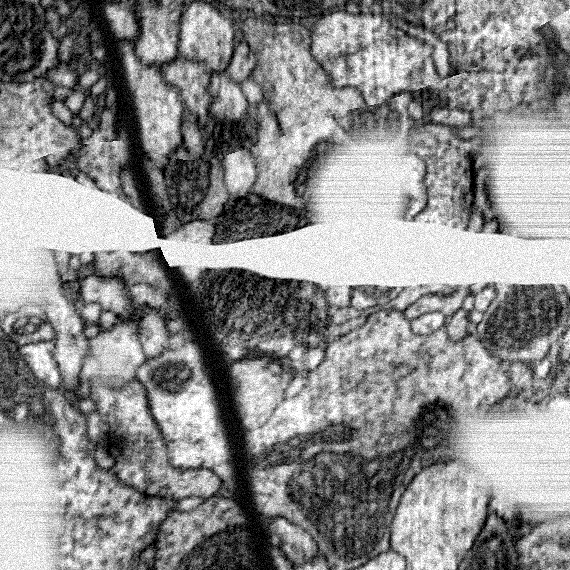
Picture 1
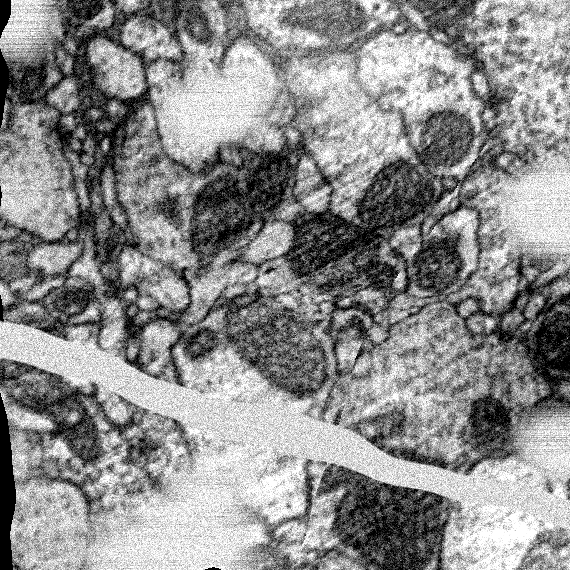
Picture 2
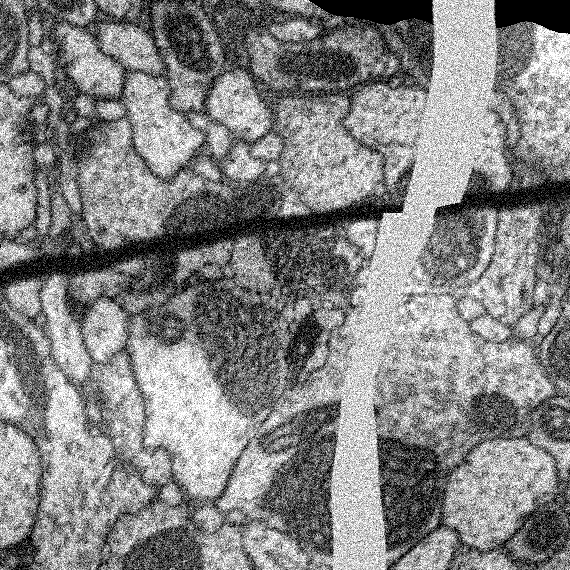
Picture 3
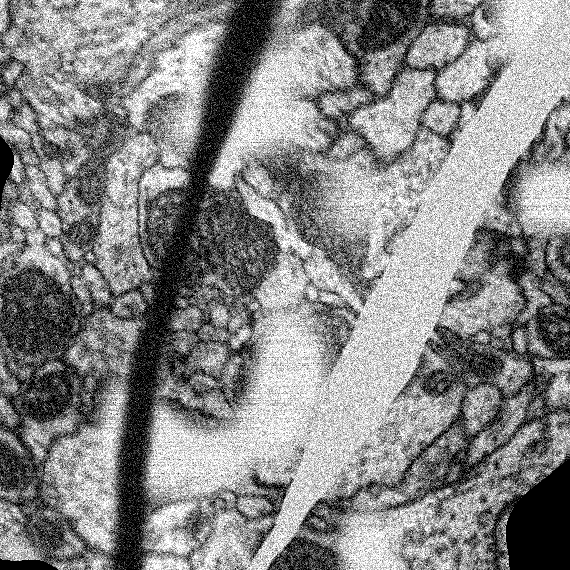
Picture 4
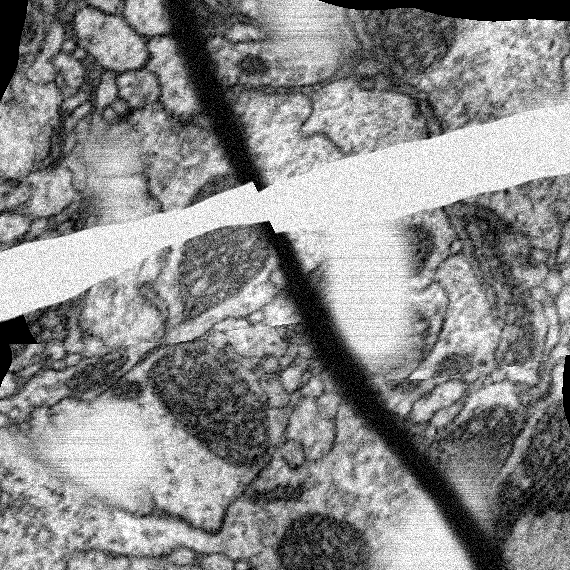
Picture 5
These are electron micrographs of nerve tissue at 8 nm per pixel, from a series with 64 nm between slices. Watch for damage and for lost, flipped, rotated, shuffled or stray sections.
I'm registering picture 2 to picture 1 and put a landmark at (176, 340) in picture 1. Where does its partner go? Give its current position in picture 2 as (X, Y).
(206, 312)

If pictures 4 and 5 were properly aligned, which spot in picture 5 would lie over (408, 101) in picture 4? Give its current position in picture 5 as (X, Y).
(176, 76)

